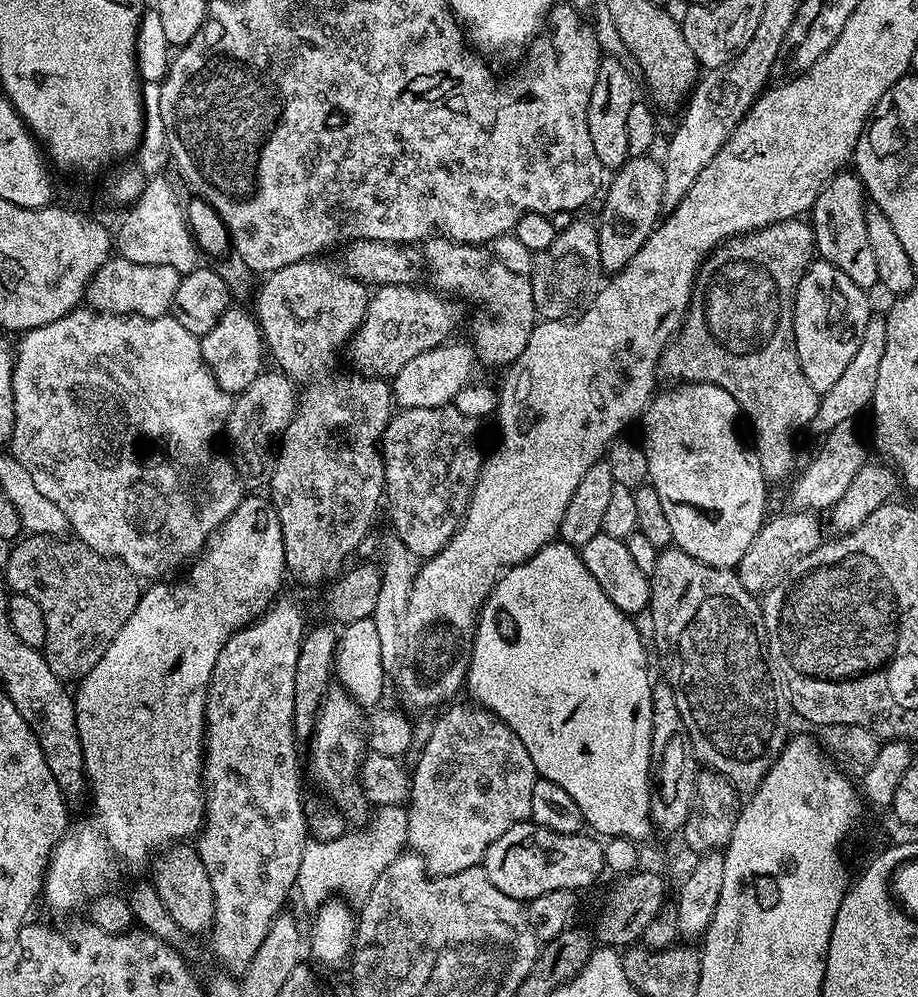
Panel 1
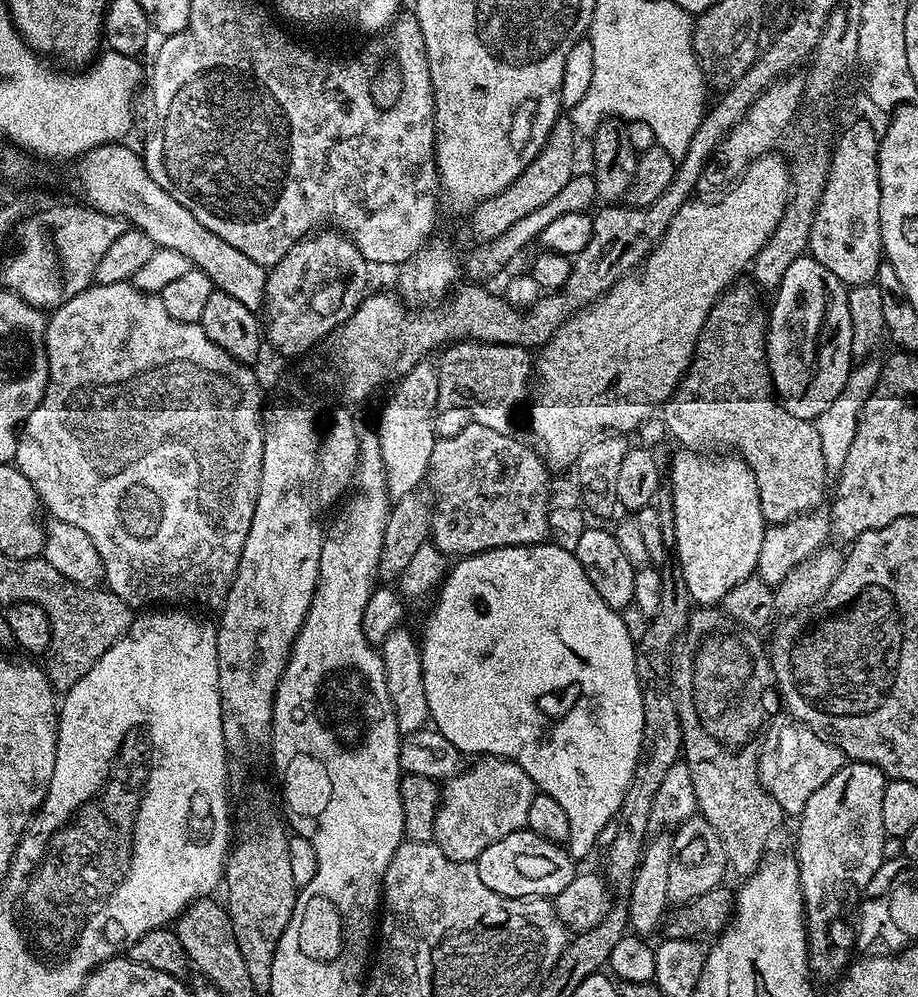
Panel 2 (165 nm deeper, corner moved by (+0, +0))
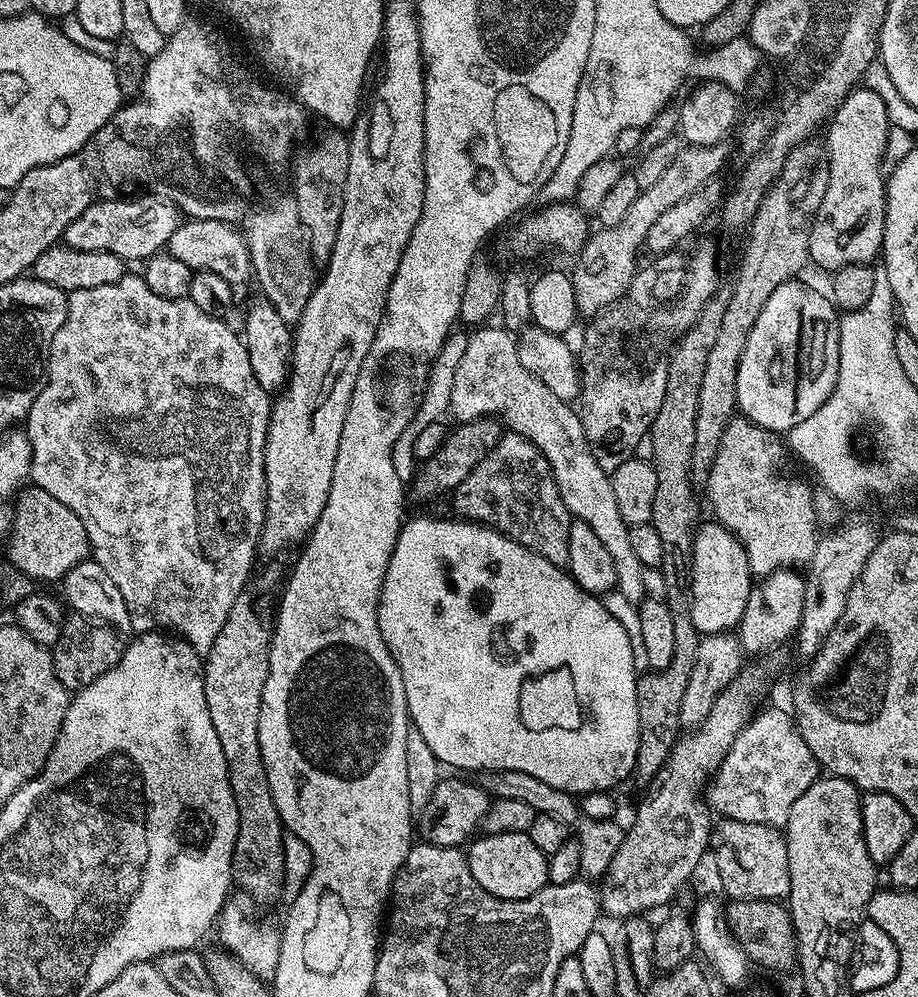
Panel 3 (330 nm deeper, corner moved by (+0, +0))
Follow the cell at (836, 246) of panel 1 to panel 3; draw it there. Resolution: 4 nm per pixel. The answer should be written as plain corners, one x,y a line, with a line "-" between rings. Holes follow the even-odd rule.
865,86
855,87
838,106
832,119
826,125
826,167
828,185
826,198
818,206
814,226
810,230
810,250
808,255
813,265
828,268
829,273
837,272
842,266
872,264
881,255
884,246
884,198
886,195
886,168
884,172
884,151
888,148
890,125
886,104
878,94

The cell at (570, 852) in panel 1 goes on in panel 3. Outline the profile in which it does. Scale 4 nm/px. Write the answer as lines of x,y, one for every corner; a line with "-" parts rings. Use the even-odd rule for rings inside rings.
490,832
480,834
467,845
466,855
470,874
482,890
503,900
521,900
538,894
548,883
548,857
534,842
530,842
527,832

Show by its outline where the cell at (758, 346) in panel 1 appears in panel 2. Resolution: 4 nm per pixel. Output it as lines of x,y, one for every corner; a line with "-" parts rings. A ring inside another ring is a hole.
733,286
717,299
698,334
692,363
680,379
672,395
664,401
664,424
668,432
685,448
703,449
703,444
717,440
729,444
740,459
747,462
758,482
758,498
762,514
769,525
785,524
796,516
807,514
817,507
824,496
826,465
822,454
822,438
818,438
815,423
794,418
780,403
768,370
766,351
766,316
756,309
756,296
748,288

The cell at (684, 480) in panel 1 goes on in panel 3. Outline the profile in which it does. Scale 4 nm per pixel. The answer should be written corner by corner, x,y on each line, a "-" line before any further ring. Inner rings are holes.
701,523
692,537
692,621
696,631
705,636
735,629
754,587
754,577
740,539
723,524
711,523

